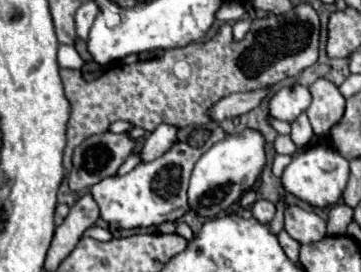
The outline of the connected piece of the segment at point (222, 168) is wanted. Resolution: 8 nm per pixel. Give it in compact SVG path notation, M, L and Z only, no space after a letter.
M243 129L239 133L225 135L223 141L215 143L195 163L189 183L191 211L205 219L221 215L229 205L241 199L241 195L255 185L263 167L265 167L265 137L257 129Z

